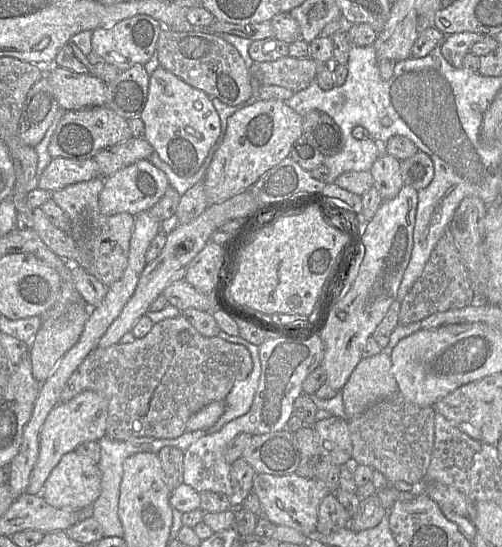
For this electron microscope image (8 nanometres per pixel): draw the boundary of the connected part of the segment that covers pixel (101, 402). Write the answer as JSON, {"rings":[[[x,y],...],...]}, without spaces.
{"rings":[[[84,391],[68,402],[58,403],[48,414],[39,435],[39,456],[31,472],[26,492],[41,495],[51,471],[63,455],[84,442],[98,441],[106,435],[108,401],[94,391]]]}

